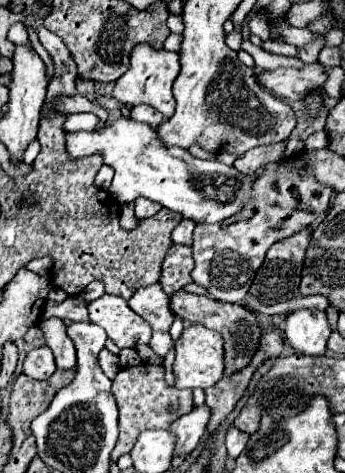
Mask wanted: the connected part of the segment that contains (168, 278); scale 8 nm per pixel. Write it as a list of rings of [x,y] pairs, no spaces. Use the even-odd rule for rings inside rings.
[[[173,244],[169,248],[169,254],[165,256],[163,270],[161,270],[161,288],[165,290],[167,296],[179,292],[181,288],[185,292],[193,294],[205,294],[205,290],[197,284],[191,282],[191,270],[193,270],[193,258],[191,258],[191,248]],[[191,282],[191,284],[189,284]],[[187,284],[187,286],[185,286]]]

